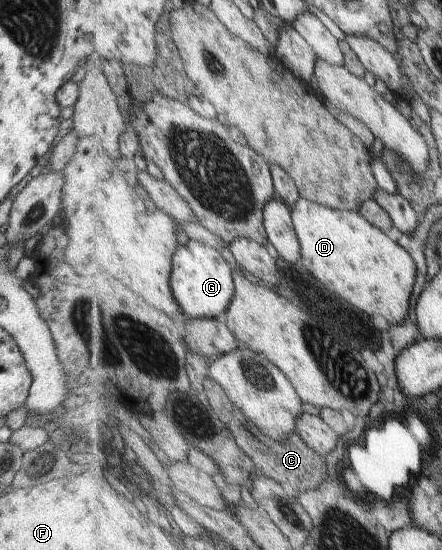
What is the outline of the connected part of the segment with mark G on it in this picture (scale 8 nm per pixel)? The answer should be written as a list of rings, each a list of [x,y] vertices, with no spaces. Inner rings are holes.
[[[189,238],[186,247],[181,247],[174,255],[174,269],[171,278],[172,290],[181,306],[187,323],[192,319],[223,319],[233,301],[236,285],[234,271],[223,259],[220,247],[214,247],[205,241]]]

